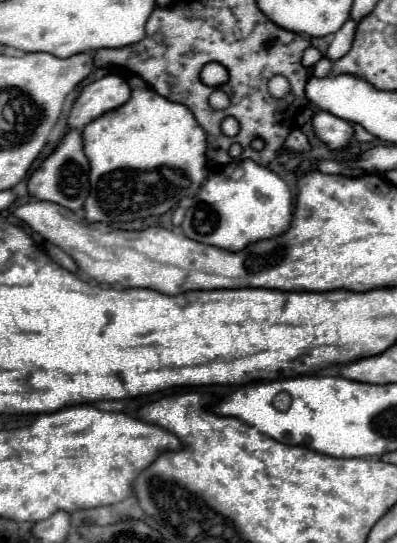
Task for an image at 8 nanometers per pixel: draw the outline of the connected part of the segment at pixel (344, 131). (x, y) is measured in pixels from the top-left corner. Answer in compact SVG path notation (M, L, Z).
M318 111L314 117L312 117L312 125L320 137L322 143L328 145L328 149L334 149L334 151L340 151L340 149L346 149L352 141L352 123L332 115L332 113L326 113L326 111Z

